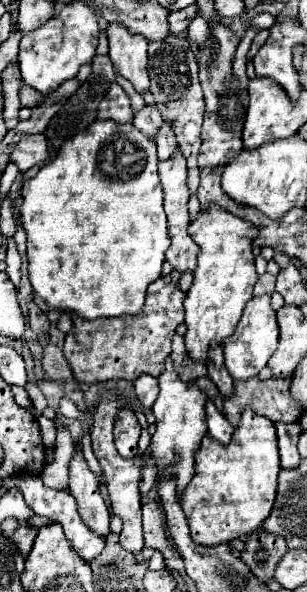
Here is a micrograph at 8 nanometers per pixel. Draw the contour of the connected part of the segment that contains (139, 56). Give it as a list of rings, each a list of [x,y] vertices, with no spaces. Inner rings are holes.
[[[108,24],[106,36],[110,42],[110,60],[128,78],[138,92],[148,90],[148,40],[138,34],[130,34],[124,24]]]

